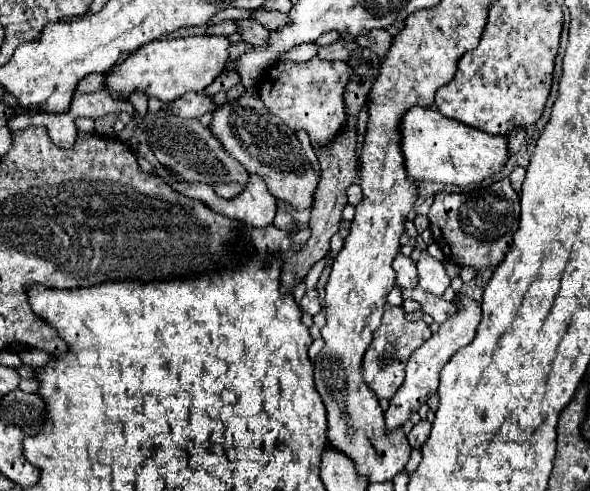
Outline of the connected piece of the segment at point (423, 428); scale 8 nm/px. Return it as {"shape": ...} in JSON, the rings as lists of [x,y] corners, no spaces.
{"shape":[[[420,420],[408,434],[408,440],[410,440],[410,446],[412,448],[422,448],[422,444],[426,442],[426,438],[430,436],[430,428],[432,424],[428,420]]]}

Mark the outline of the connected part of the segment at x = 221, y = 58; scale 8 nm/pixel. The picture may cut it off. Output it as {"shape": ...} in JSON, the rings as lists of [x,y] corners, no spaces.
{"shape":[[[186,36],[172,40],[156,40],[138,48],[120,66],[114,66],[106,76],[106,90],[130,96],[140,90],[146,96],[156,96],[170,104],[186,92],[202,92],[228,62],[230,40],[226,36]]]}

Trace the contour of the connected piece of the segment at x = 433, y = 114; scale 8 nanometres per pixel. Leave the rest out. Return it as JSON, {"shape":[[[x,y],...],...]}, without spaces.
{"shape":[[[414,106],[412,110],[408,110],[402,118],[400,134],[406,172],[418,182],[432,180],[442,184],[468,186],[472,182],[482,182],[484,178],[498,174],[510,158],[506,136],[490,136],[458,120],[450,120],[432,108]]]}

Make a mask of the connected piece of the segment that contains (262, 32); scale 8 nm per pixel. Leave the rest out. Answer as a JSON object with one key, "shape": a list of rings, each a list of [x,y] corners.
{"shape":[[[238,20],[238,32],[242,34],[244,42],[252,46],[266,46],[270,36],[270,32],[256,20]]]}

